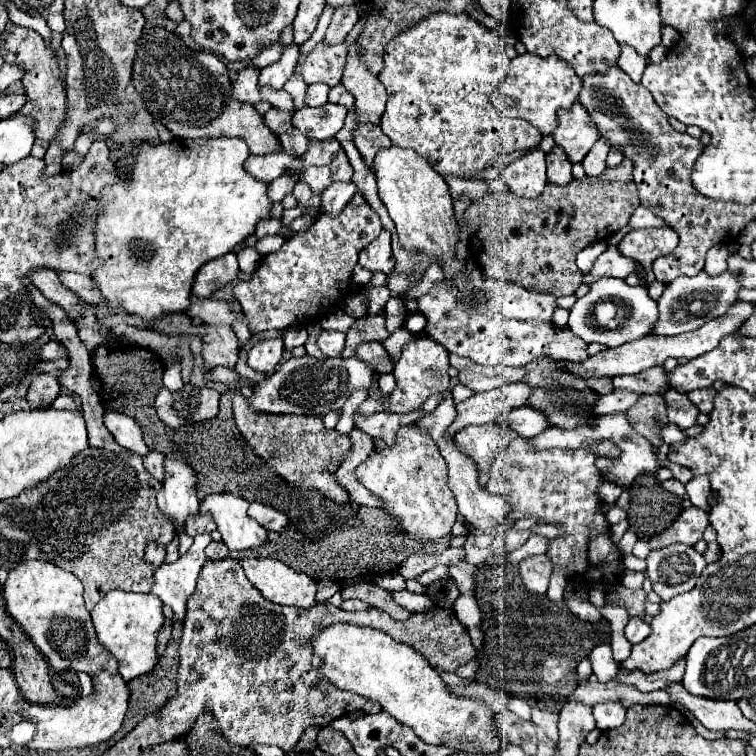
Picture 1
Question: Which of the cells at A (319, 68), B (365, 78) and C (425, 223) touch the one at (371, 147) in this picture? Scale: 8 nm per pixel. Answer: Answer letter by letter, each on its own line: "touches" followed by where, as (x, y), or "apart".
A: apart
B: touches (367, 124)
C: touches (377, 152)

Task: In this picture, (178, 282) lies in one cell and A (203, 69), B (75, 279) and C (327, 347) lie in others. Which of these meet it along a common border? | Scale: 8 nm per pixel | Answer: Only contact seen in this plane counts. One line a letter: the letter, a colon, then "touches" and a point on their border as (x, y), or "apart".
A: touches (218, 137)
B: touches (96, 287)
C: apart

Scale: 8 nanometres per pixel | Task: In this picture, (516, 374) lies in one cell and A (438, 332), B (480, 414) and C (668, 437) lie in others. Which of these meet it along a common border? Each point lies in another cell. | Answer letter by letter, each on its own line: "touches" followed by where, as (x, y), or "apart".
A: touches (500, 364)
B: touches (498, 385)
C: apart

